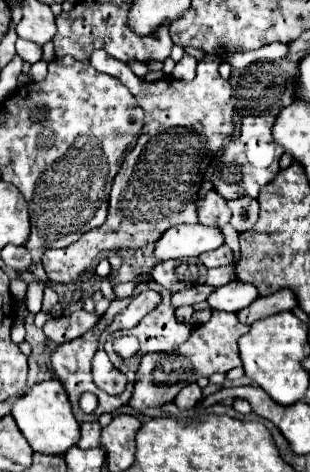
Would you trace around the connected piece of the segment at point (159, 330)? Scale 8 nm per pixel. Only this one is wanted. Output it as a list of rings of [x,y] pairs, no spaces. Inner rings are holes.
[[[152,282],[152,286],[146,286],[146,288],[152,288],[152,290],[156,290],[156,292],[162,294],[162,304],[160,304],[156,310],[150,312],[150,318],[144,320],[144,324],[150,326],[150,350],[172,350],[172,348],[180,346],[182,342],[186,342],[186,340],[190,338],[194,326],[192,326],[192,324],[184,324],[184,322],[180,322],[180,320],[176,318],[174,308],[172,308],[172,304],[170,304],[170,298],[172,298],[172,292],[170,292],[170,290],[158,286],[156,282]]]

